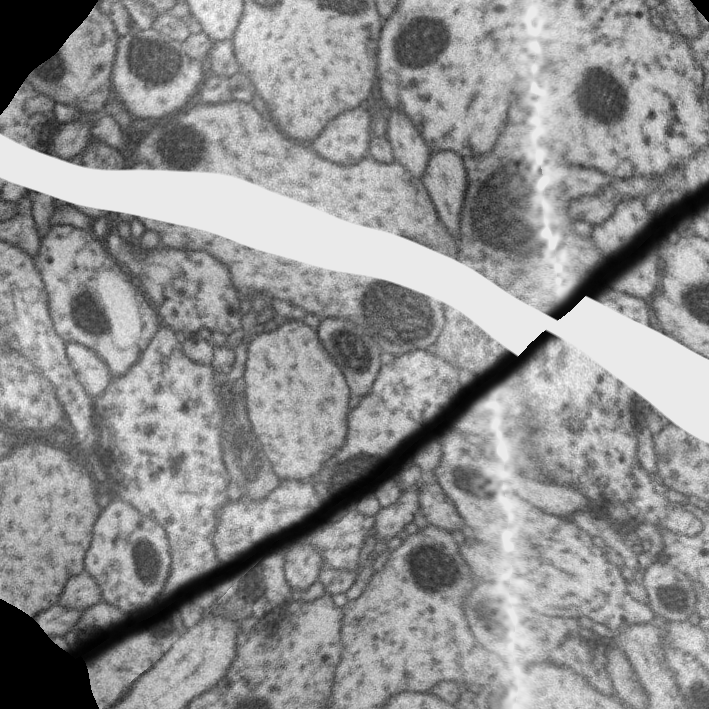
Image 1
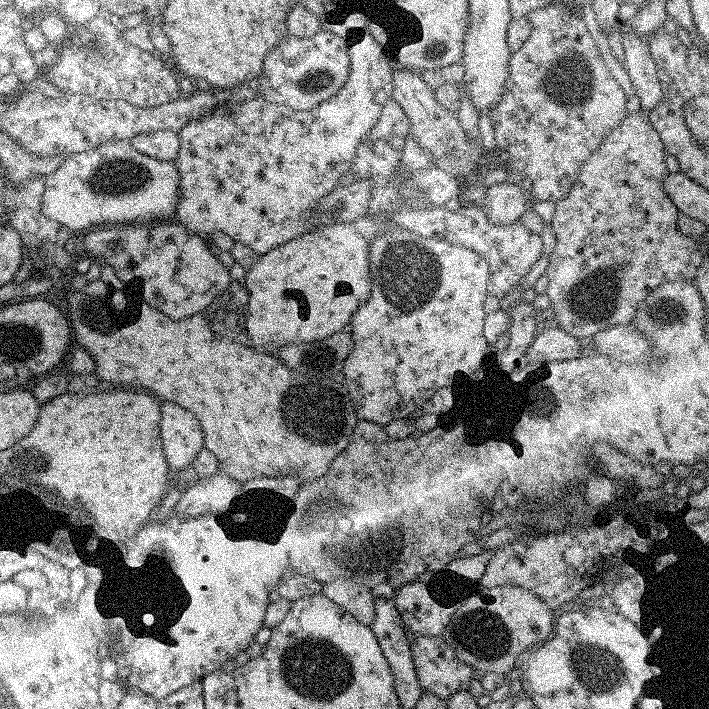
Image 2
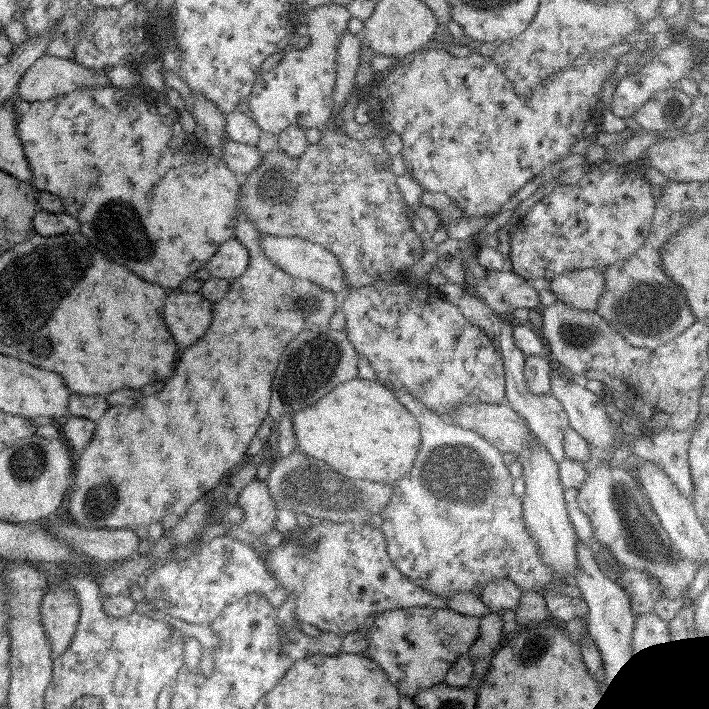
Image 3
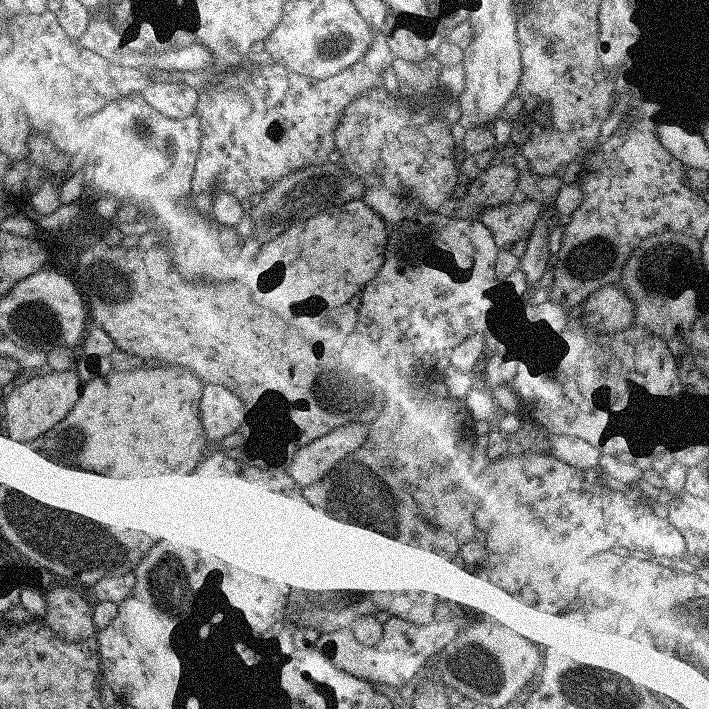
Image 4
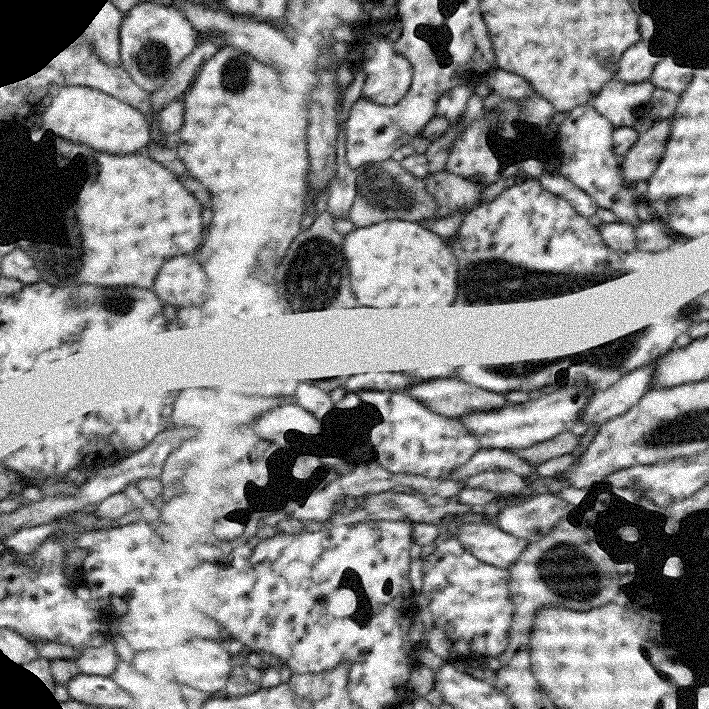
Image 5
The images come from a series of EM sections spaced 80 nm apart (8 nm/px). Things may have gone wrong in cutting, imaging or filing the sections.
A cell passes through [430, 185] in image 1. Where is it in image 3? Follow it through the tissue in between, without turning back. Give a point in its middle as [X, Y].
[305, 259]

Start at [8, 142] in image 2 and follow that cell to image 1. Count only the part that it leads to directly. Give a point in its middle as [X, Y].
[21, 230]

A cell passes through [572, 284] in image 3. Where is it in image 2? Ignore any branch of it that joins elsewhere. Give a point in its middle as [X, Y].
[624, 343]

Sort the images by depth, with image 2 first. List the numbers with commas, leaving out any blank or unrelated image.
2, 1, 4, 3, 5

